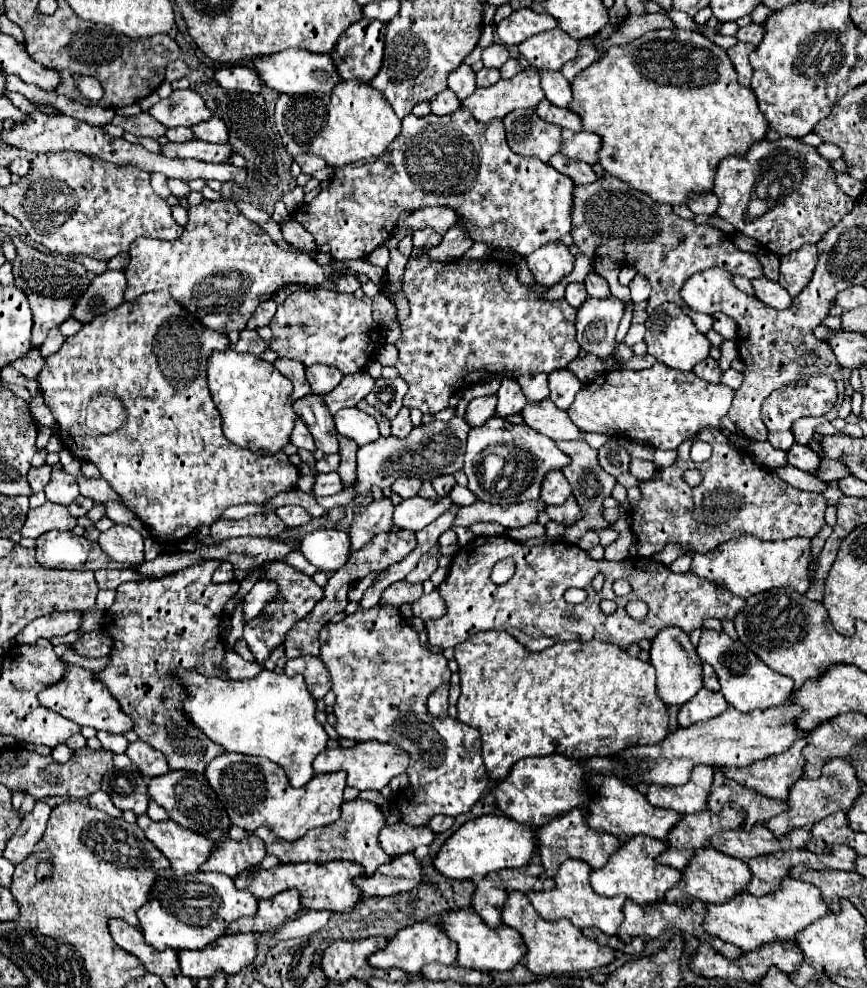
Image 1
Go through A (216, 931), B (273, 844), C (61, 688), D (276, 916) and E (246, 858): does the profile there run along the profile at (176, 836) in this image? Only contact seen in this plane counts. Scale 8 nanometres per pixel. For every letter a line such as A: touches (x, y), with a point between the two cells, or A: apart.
A: touches (180, 875)
B: apart
C: apart
D: apart
E: touches (208, 857)

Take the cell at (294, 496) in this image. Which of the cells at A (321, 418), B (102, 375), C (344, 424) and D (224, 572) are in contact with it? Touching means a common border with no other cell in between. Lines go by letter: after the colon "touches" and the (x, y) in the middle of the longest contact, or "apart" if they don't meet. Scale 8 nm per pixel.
A: apart
B: touches (281, 492)
C: apart
D: apart

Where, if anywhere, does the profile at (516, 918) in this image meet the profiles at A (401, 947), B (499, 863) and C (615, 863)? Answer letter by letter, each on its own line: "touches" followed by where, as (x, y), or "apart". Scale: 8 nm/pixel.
A: apart
B: apart
C: apart

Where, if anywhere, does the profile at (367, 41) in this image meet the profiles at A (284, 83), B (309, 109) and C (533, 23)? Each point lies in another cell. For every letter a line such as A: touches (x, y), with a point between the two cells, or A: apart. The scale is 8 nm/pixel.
A: touches (336, 67)
B: touches (356, 80)
C: apart

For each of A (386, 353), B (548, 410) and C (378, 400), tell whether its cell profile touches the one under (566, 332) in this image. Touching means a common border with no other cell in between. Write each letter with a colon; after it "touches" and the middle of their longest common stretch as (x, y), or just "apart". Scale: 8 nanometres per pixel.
A: touches (397, 354)
B: apart
C: touches (407, 387)

